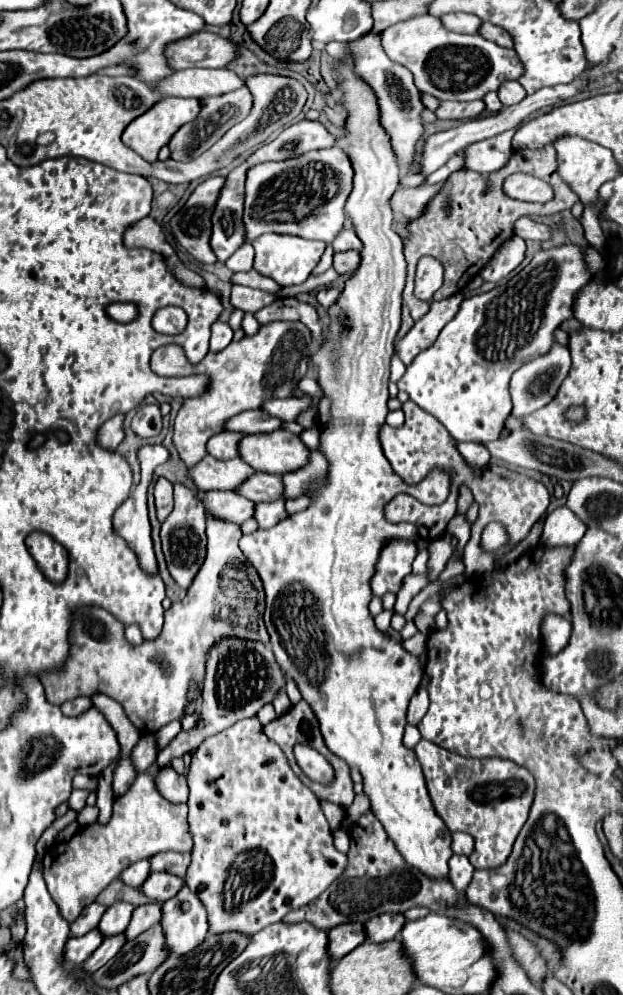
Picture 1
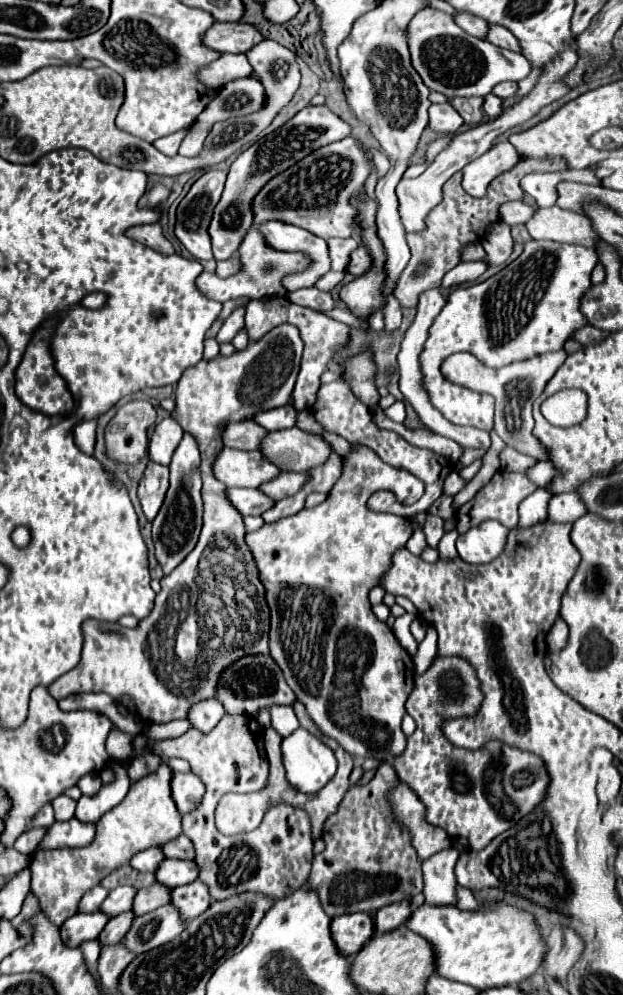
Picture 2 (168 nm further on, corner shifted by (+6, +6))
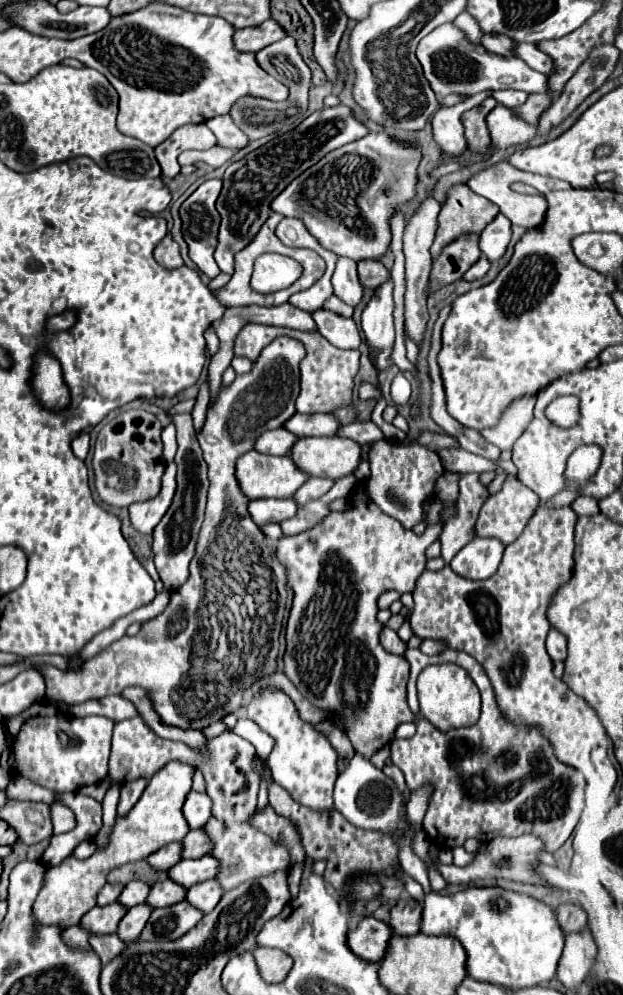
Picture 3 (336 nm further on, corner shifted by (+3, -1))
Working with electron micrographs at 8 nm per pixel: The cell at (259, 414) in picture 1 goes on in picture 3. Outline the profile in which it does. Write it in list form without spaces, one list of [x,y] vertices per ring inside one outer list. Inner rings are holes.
[[[294,414],[288,424],[284,424],[290,432],[300,438],[306,436],[332,436],[338,434],[342,424],[334,414]]]

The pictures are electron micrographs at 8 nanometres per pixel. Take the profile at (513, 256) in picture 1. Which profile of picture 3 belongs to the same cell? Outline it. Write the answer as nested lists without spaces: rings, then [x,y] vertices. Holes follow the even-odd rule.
[[[498,214],[480,234],[480,250],[484,256],[492,262],[498,260],[510,242],[510,222],[504,218],[504,214]]]

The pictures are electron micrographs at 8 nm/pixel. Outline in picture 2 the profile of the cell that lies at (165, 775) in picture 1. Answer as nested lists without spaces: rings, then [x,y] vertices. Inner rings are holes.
[[[173,773],[171,777],[171,795],[179,809],[179,813],[187,813],[189,809],[197,807],[205,793],[205,785],[193,773]]]

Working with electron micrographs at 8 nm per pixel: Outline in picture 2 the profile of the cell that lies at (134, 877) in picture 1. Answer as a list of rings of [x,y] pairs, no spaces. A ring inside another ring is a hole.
[[[151,847],[151,849],[147,849],[147,851],[137,853],[137,855],[129,861],[129,865],[131,865],[135,871],[141,871],[141,873],[147,873],[147,871],[153,873],[161,861],[163,861],[161,849],[159,849],[159,847]]]

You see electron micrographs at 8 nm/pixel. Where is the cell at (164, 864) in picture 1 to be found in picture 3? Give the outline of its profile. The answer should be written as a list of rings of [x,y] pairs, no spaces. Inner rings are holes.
[[[202,828],[190,830],[188,836],[182,840],[182,844],[184,844],[184,858],[198,858],[212,850],[212,840],[206,836]]]

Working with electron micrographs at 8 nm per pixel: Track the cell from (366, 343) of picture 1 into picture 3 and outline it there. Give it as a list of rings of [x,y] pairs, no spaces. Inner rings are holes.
[[[364,484],[356,486],[350,492],[350,500],[352,500],[352,510],[346,512],[332,512],[326,520],[322,520],[320,524],[316,524],[316,528],[296,534],[296,536],[284,536],[280,538],[278,546],[276,546],[276,558],[288,568],[288,584],[294,590],[294,602],[292,602],[292,612],[290,612],[290,620],[286,626],[286,654],[284,654],[284,674],[296,684],[296,688],[300,688],[300,692],[304,696],[308,696],[308,700],[312,700],[312,704],[320,704],[320,708],[328,708],[328,712],[332,712],[338,720],[338,726],[348,734],[348,740],[352,742],[354,750],[362,756],[372,756],[378,748],[382,748],[384,744],[388,744],[394,738],[394,730],[398,728],[398,724],[402,722],[414,722],[416,716],[410,712],[408,704],[406,704],[406,684],[408,684],[408,676],[410,676],[410,664],[404,656],[396,656],[386,652],[380,642],[378,642],[378,634],[382,630],[382,624],[376,618],[376,600],[382,592],[386,590],[398,590],[398,592],[412,592],[416,586],[416,580],[420,578],[420,574],[424,572],[424,564],[426,564],[426,548],[438,538],[442,524],[438,524],[438,532],[424,532],[422,536],[416,536],[412,530],[402,528],[394,518],[386,516],[384,512],[380,512],[380,508],[376,508],[376,504],[372,504],[372,500],[368,498],[368,494],[364,494]]]

